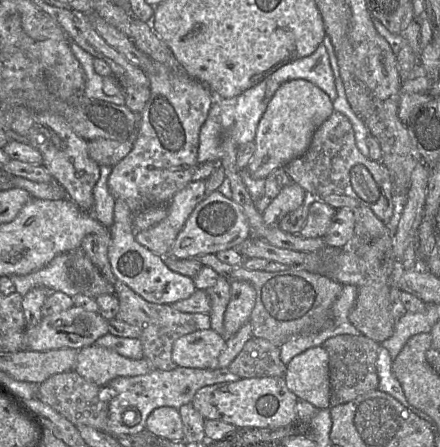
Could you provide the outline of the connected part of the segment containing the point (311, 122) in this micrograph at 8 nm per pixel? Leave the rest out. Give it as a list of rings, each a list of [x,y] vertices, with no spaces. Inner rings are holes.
[[[296,79],[285,82],[276,91],[261,117],[255,139],[255,150],[246,169],[254,179],[265,179],[308,150],[315,131],[334,112],[333,102],[320,88],[309,81]]]

